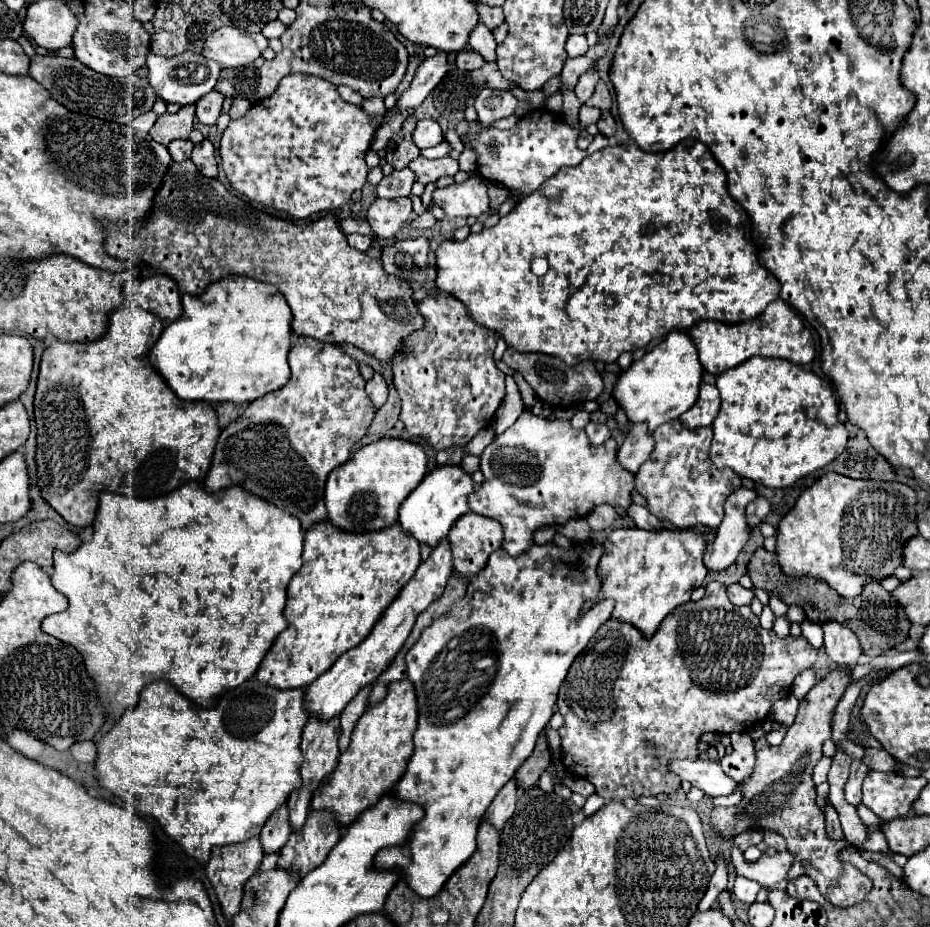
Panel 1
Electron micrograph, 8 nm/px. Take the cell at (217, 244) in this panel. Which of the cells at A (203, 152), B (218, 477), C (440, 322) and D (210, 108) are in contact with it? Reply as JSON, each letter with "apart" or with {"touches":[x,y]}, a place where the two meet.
{"A":{"touches":[200,171]},"B":{"touches":[316,340]},"C":{"touches":[413,332]},"D":"apart"}

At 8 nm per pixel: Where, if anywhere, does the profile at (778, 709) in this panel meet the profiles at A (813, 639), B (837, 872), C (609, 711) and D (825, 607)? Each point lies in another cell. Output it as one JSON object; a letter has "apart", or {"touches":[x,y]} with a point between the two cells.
{"A":"apart","B":{"touches":[796,714]},"C":{"touches":[776,701]},"D":"apart"}

